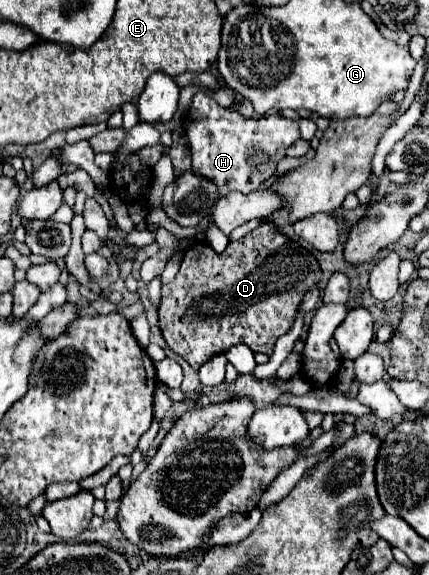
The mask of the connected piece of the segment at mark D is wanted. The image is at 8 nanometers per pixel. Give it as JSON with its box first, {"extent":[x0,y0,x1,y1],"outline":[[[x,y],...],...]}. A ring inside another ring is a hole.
{"extent":[159,226,321,372],"outline":[[[259,226],[241,240],[229,242],[223,254],[217,254],[207,242],[195,242],[185,250],[177,278],[163,286],[163,300],[159,306],[159,326],[167,346],[187,360],[197,372],[209,358],[243,342],[253,352],[273,354],[279,336],[287,334],[305,292],[319,284],[321,268],[313,254],[305,252],[297,242],[285,238],[275,226]]]}

